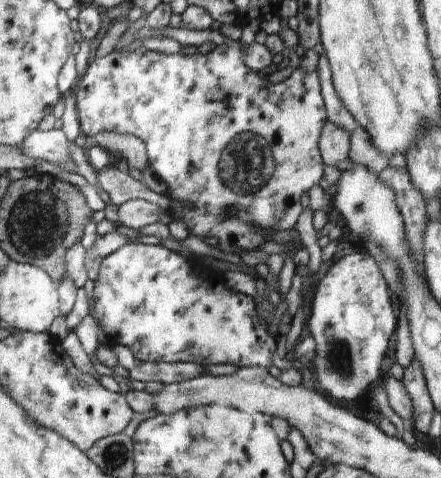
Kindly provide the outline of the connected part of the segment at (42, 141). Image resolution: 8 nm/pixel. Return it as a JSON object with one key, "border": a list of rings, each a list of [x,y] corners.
{"border":[[[53,127],[46,131],[34,130],[19,143],[19,150],[35,160],[49,161],[72,172],[69,169],[69,163],[74,161],[68,150],[68,139],[60,128]]]}

